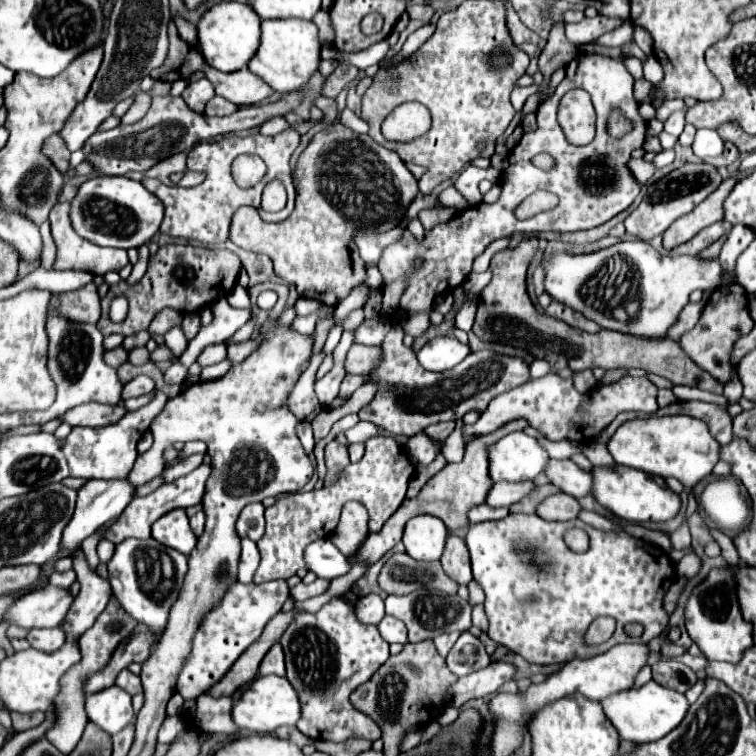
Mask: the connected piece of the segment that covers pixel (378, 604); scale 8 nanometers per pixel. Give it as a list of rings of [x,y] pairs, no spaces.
[[[370,593],[358,599],[358,603],[354,605],[356,617],[368,625],[378,625],[384,617],[384,601],[380,595]]]

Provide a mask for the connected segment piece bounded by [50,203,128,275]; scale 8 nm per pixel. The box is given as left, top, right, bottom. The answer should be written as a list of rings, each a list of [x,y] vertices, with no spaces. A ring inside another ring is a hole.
[[[56,203],[50,211],[50,223],[52,223],[52,237],[56,243],[56,259],[52,269],[80,269],[88,271],[92,275],[104,275],[108,271],[120,271],[128,263],[128,255],[124,249],[108,249],[92,245],[90,241],[76,235],[76,231],[70,227],[70,203]]]

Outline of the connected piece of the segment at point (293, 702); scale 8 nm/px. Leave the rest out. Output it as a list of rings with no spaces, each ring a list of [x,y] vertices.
[[[278,675],[256,677],[234,705],[234,723],[238,725],[238,729],[246,729],[258,735],[274,733],[282,725],[296,725],[298,719],[300,719],[298,695],[294,687],[288,683],[288,679]]]

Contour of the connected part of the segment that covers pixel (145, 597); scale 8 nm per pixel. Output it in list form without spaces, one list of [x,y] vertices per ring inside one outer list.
[[[126,539],[116,545],[116,551],[108,561],[108,573],[112,593],[126,609],[126,613],[130,613],[138,623],[148,625],[156,635],[160,635],[166,627],[168,611],[184,583],[186,555],[160,545],[156,539]]]

